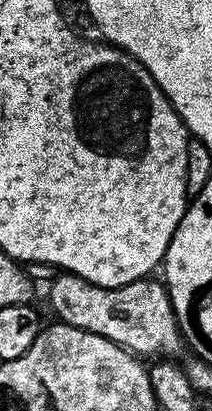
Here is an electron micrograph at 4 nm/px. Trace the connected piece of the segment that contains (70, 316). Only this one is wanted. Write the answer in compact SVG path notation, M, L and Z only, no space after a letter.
M60 272L57 275L56 279L51 279L48 302L59 321L106 336L106 340L117 342L137 356L176 356L179 352L182 347L180 325L176 322L176 313L163 281L141 280L118 288L102 288L77 274Z

